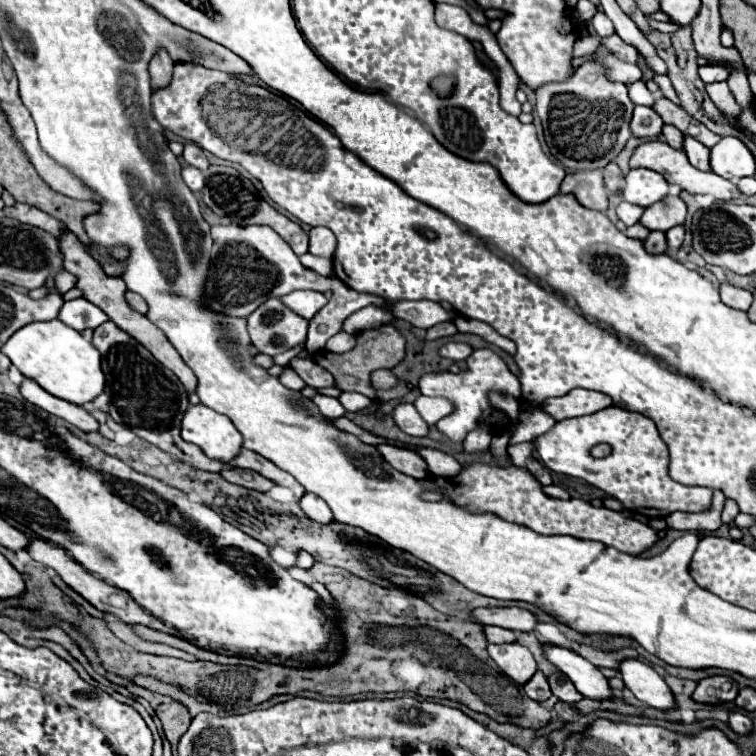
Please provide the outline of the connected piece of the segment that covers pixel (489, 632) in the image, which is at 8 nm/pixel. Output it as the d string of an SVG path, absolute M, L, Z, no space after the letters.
M485 625L483 633L487 637L489 643L507 643L507 641L515 641L513 631L507 631L503 627L495 627L495 625Z

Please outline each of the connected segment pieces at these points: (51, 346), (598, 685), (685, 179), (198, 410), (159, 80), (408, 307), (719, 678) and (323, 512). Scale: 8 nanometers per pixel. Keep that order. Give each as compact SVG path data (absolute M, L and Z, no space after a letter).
M35 321L15 331L3 345L3 353L25 375L35 379L51 395L71 401L75 405L91 403L105 387L105 375L101 371L101 355L79 331L65 323Z
M547 643L547 645L543 645L543 653L559 671L563 671L575 683L577 691L583 697L607 699L613 695L603 673L593 663L589 663L587 659L577 655L575 651Z
M655 139L655 141L645 141L645 143L641 143L641 145L633 151L629 163L631 163L631 167L655 169L655 171L661 173L669 183L677 183L681 189L685 189L685 191L689 191L689 193L693 193L693 195L713 195L713 197L719 199L719 201L733 201L733 199L739 199L739 197L741 197L741 191L739 191L739 187L737 187L735 183L731 183L731 181L727 181L727 179L723 179L723 177L719 177L719 175L715 175L715 173L705 173L705 171L695 169L695 167L689 163L685 151L677 151L677 149L673 149L673 147L669 147L667 143L657 141L657 139Z
M203 403L189 405L183 413L181 437L199 445L211 459L233 461L241 449L241 437L231 419Z
M159 49L151 63L149 63L149 73L151 73L151 87L159 87L159 85L167 85L167 81L171 79L171 69L173 69L173 61L169 57L169 53L165 49Z
M399 301L391 309L395 317L409 321L415 327L429 329L437 323L449 321L449 313L435 301Z
M711 675L699 681L693 699L699 703L727 703L735 701L739 685L727 675Z
M305 493L301 499L299 499L299 507L303 509L303 513L317 521L317 523L327 523L327 521L333 521L333 513L331 509L325 505L323 499L319 499L315 493Z

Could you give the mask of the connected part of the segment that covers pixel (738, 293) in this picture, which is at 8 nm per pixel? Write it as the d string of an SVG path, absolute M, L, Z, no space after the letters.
M723 283L721 285L721 301L729 307L735 307L735 309L741 309L741 311L747 311L751 307L751 301L753 301L753 295L747 291L747 289L739 289L735 285L729 285L729 283Z

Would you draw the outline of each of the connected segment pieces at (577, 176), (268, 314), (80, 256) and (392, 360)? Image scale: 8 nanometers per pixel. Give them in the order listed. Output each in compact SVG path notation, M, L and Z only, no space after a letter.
M587 169L565 175L561 183L561 193L573 193L581 205L597 211L607 211L609 193L601 175L601 169Z
M267 299L247 317L247 329L259 353L279 355L307 339L309 321L291 313L279 299Z
M65 231L61 237L59 237L59 249L61 253L65 255L65 269L77 277L75 281L75 287L83 293L83 297L87 301L91 301L93 305L97 305L115 325L119 325L121 329L125 329L131 337L135 337L143 347L147 347L151 351L151 355L163 365L167 367L169 371L173 371L179 381L185 385L185 389L191 393L195 391L195 375L191 373L191 369L183 363L183 359L179 357L179 353L175 351L175 347L167 341L167 337L155 329L155 325L151 325L151 321L147 321L145 315L141 315L139 311L135 311L127 299L125 299L125 291L127 287L123 285L123 281L119 281L119 277L111 277L103 271L103 267L99 265L99 261L95 261L87 249L87 245L83 241L79 241L79 237L75 237L73 231Z
M381 325L377 329L359 333L355 349L347 353L337 355L331 351L319 351L317 355L313 355L313 359L335 377L335 387L339 387L341 391L363 393L369 399L375 399L375 391L369 383L369 373L375 369L393 369L403 357L405 357L405 337L393 325Z

